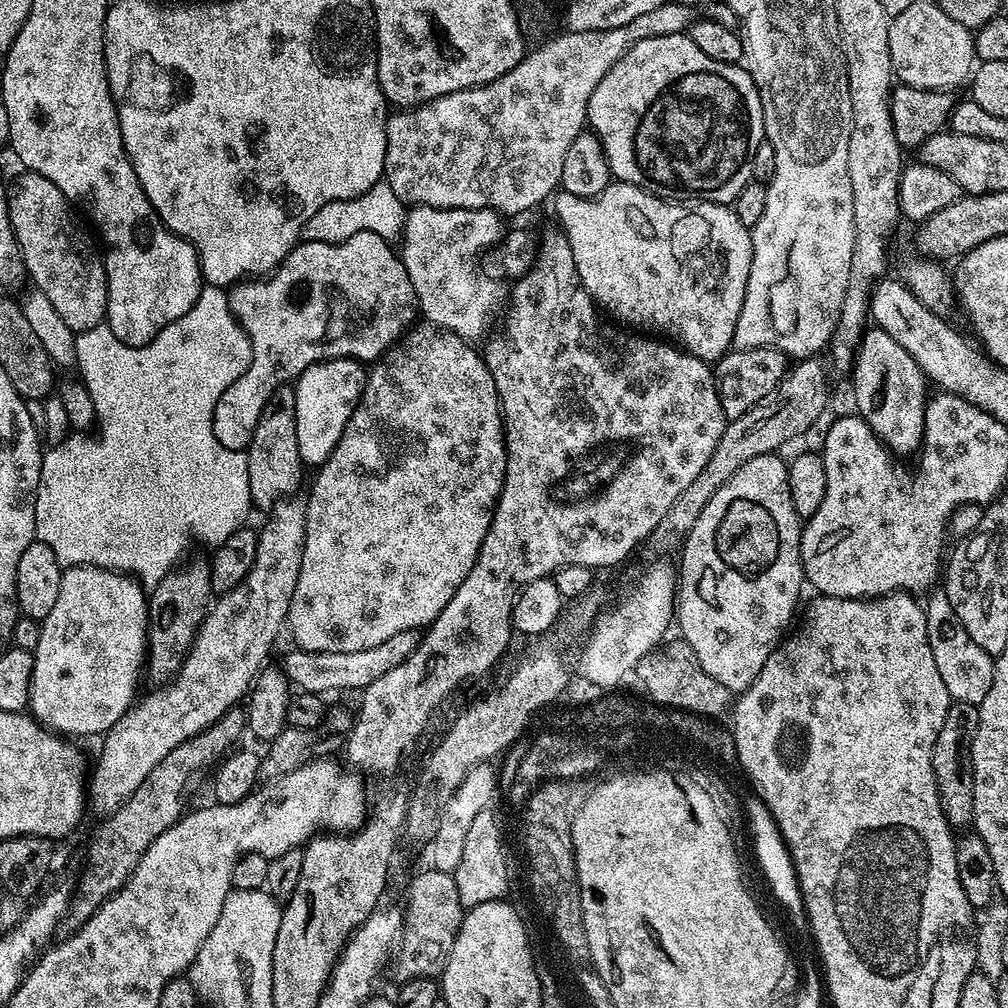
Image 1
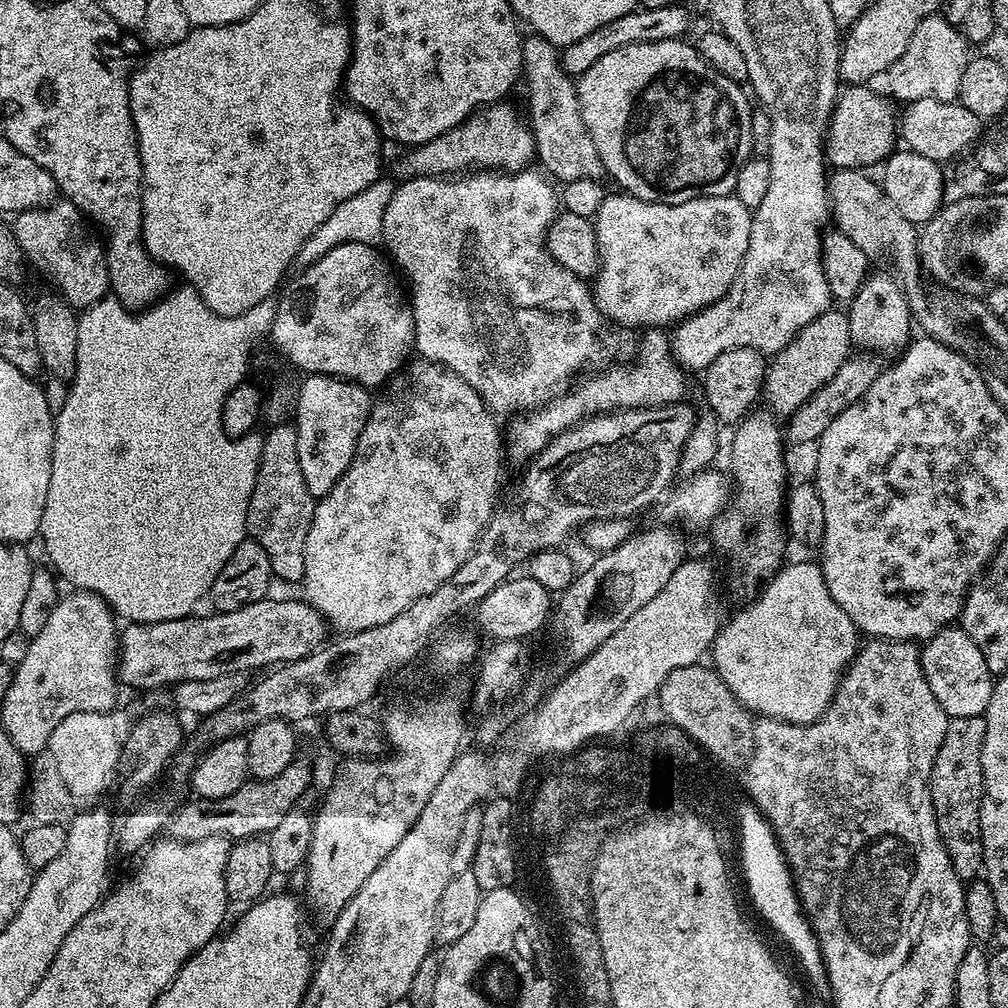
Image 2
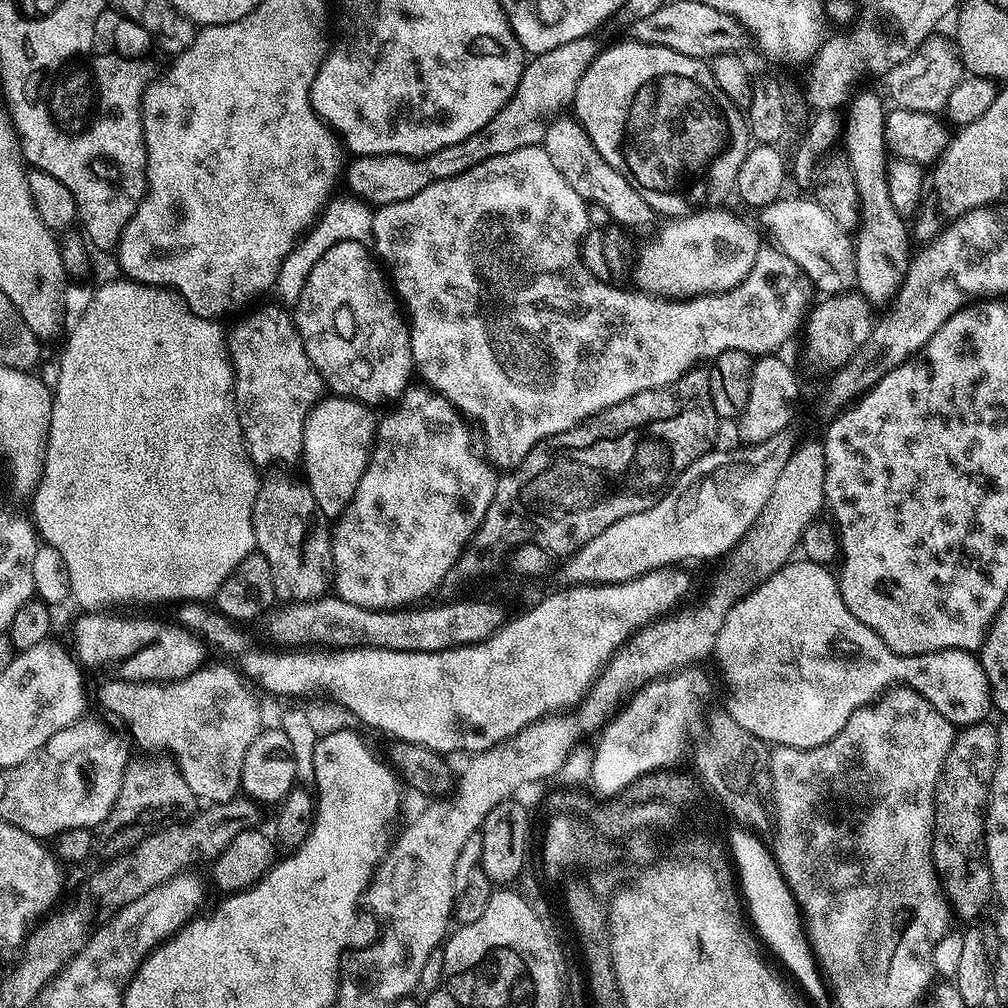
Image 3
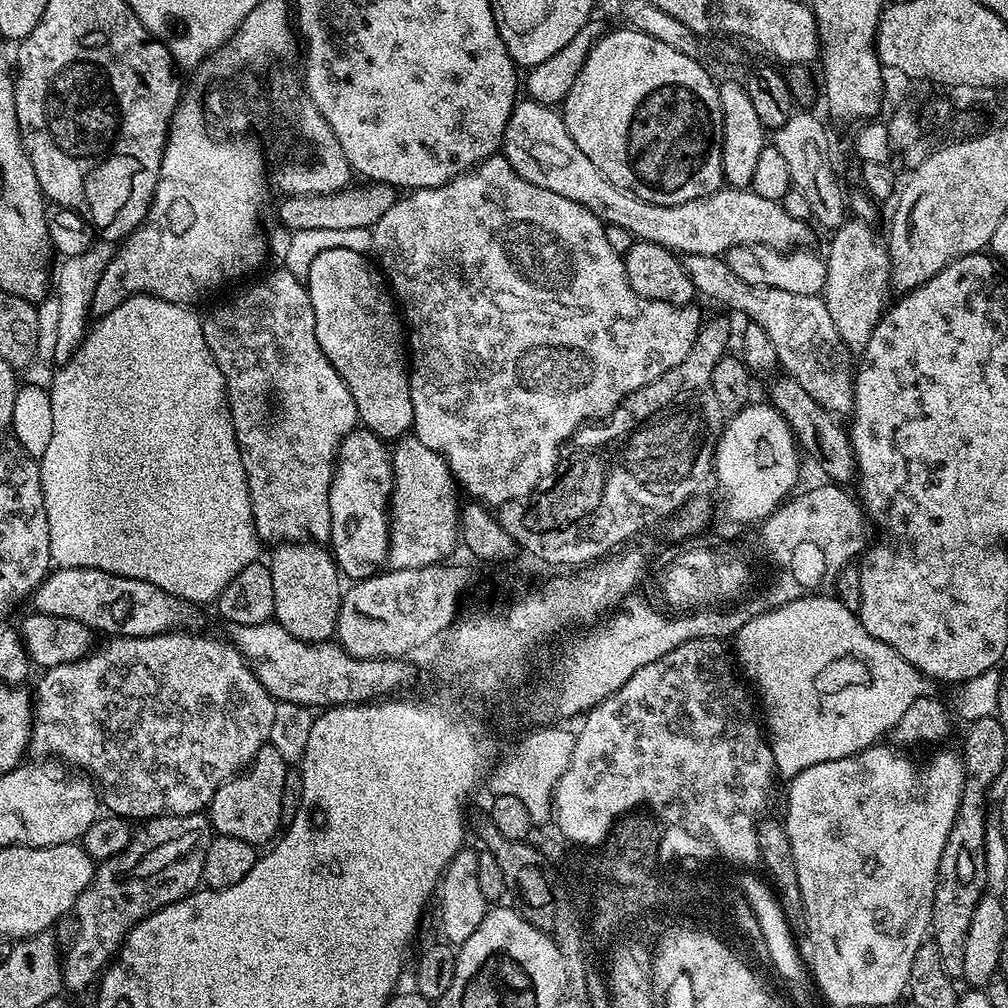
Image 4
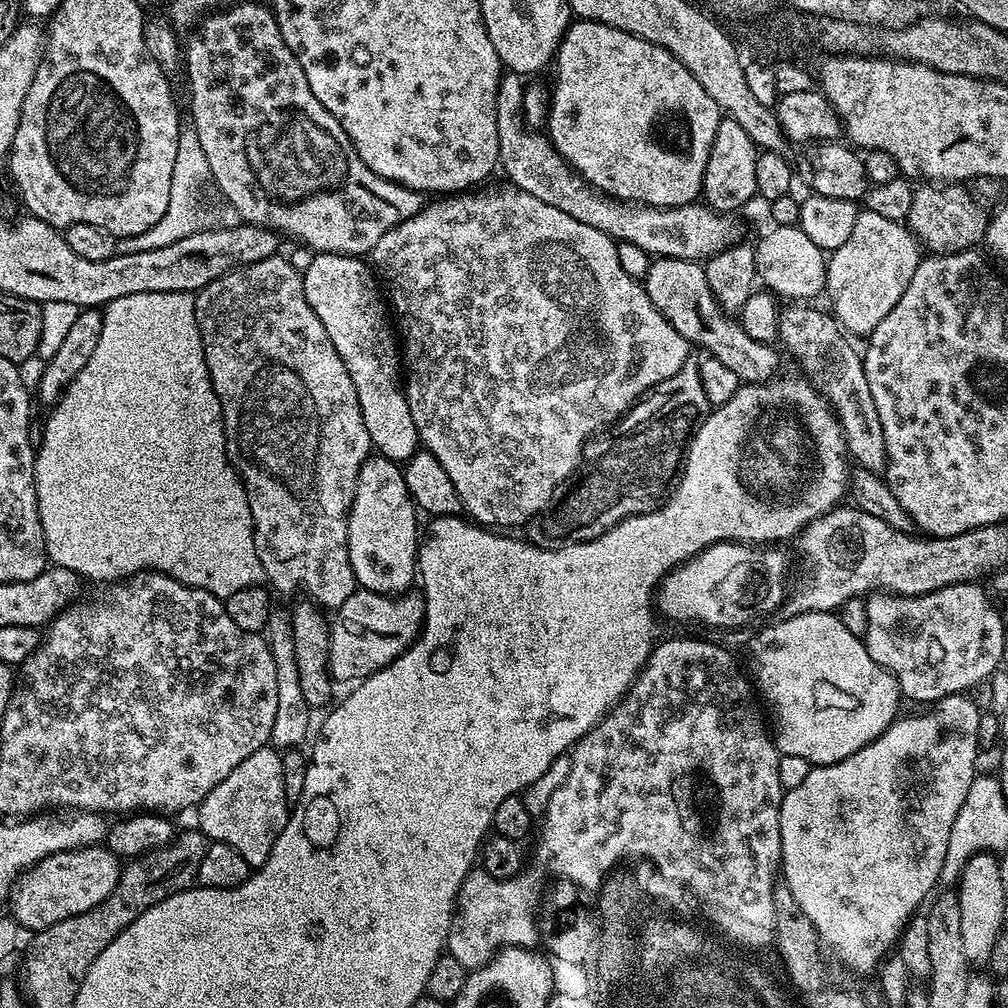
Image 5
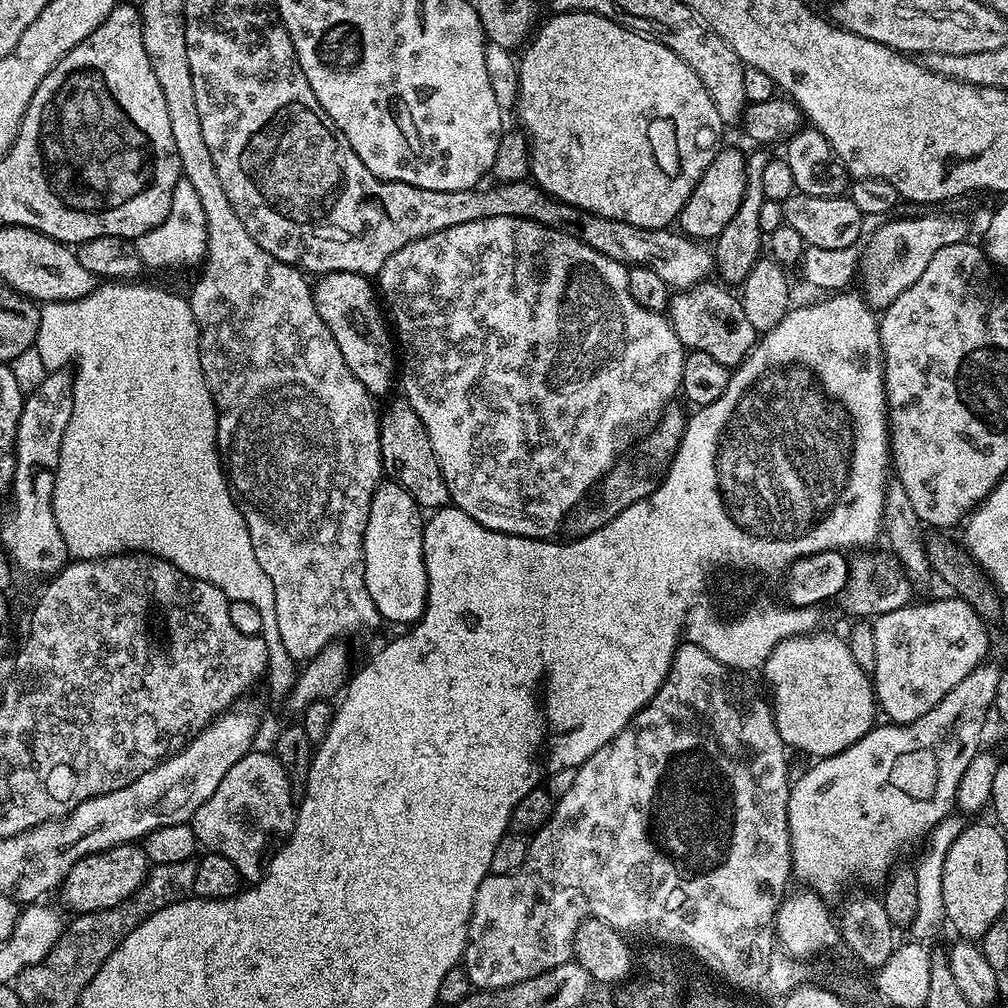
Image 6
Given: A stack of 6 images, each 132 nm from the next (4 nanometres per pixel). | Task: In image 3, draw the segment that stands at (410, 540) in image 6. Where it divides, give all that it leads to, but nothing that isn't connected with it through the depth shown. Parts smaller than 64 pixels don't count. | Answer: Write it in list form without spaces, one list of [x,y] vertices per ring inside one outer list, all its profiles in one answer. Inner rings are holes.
[[[335,394],[325,395],[312,408],[306,420],[304,431],[304,476],[308,489],[314,494],[316,511],[329,518],[338,518],[346,510],[346,506],[354,498],[358,490],[358,482],[362,482],[362,474],[372,456],[372,445],[376,443],[376,425],[378,416],[369,405]]]

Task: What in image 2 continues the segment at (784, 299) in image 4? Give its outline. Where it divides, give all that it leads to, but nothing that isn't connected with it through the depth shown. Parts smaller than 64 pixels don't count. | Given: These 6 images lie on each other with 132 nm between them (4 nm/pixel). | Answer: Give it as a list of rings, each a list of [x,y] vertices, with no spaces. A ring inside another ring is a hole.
[[[535,34],[525,35],[522,58],[522,80],[528,83],[528,108],[532,111],[530,127],[536,140],[539,167],[553,181],[564,184],[578,178],[600,180],[605,175],[604,164],[594,147],[594,138],[590,138],[590,130],[586,130],[586,122],[582,122],[576,86],[573,77],[564,70],[557,45]]]

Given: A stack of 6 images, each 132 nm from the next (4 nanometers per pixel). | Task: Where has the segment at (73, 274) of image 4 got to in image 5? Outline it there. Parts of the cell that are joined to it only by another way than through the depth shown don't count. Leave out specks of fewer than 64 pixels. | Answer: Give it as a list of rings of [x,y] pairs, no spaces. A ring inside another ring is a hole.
[[[190,120],[185,121],[179,130],[178,149],[174,158],[174,171],[171,175],[170,203],[166,214],[149,231],[142,234],[119,237],[116,241],[116,253],[138,254],[139,251],[156,250],[178,242],[190,234],[203,231],[209,223],[208,214],[202,200],[202,186],[207,185],[211,172],[206,162],[205,150],[198,139],[197,128]]]

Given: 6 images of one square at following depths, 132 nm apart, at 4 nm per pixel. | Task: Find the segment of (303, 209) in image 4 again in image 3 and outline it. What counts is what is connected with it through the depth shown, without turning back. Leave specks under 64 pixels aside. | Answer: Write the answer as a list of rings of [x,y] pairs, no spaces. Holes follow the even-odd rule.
[[[592,36],[574,38],[574,42],[566,42],[566,46],[554,46],[554,50],[532,56],[525,63],[518,90],[514,90],[510,102],[506,102],[506,106],[502,106],[502,110],[498,110],[478,134],[429,156],[358,156],[349,159],[342,172],[342,184],[356,199],[381,208],[394,202],[406,202],[406,198],[422,194],[426,186],[454,178],[475,164],[486,162],[491,156],[510,154],[535,144],[543,145],[546,130],[563,113],[560,111],[573,103],[576,84],[596,61],[598,47],[593,42]]]

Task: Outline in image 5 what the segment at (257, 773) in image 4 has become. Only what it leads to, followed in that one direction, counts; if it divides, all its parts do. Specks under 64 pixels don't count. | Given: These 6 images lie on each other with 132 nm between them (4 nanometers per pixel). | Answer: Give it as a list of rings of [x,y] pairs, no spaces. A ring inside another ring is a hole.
[[[265,746],[254,750],[246,762],[242,762],[206,794],[198,806],[200,812],[199,831],[209,841],[234,846],[242,858],[246,858],[249,869],[261,868],[282,830],[288,825],[290,805],[284,799],[282,778],[282,755],[275,747]]]

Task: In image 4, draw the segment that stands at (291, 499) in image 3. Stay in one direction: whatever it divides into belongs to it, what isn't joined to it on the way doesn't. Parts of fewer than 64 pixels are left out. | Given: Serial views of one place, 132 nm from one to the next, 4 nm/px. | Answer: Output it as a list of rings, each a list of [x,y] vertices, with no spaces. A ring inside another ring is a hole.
[[[281,542],[271,549],[275,623],[307,644],[322,644],[336,635],[342,573],[327,547],[316,542]]]

